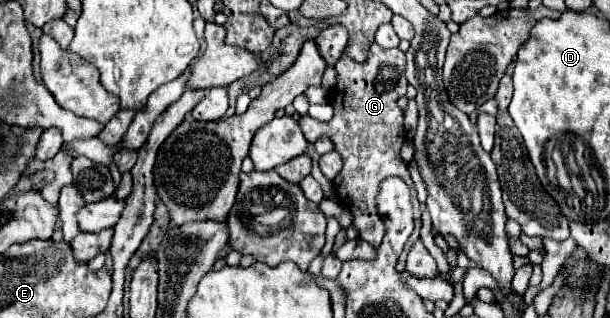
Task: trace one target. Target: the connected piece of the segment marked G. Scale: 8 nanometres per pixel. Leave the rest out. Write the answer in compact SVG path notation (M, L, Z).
M371 44L369 58L365 64L355 64L351 58L345 54L339 58L335 64L337 72L337 84L335 84L335 94L343 102L345 108L351 108L351 114L341 114L335 112L335 116L329 122L315 122L309 116L299 118L299 126L307 138L307 142L317 142L319 138L329 138L335 146L335 150L343 158L343 168L335 176L333 186L335 186L335 196L337 200L353 214L353 226L359 232L359 238L371 244L373 248L379 246L383 240L385 228L383 220L379 218L375 210L375 194L379 190L379 182L387 176L399 176L407 182L411 188L414 230L405 244L405 250L401 252L401 258L397 260L397 270L405 270L405 258L409 248L415 244L415 240L420 239L422 227L420 202L411 178L407 164L401 160L399 150L405 142L405 128L403 128L403 112L397 106L397 100L407 94L407 78L405 78L405 54L399 48L383 50L379 44Z

